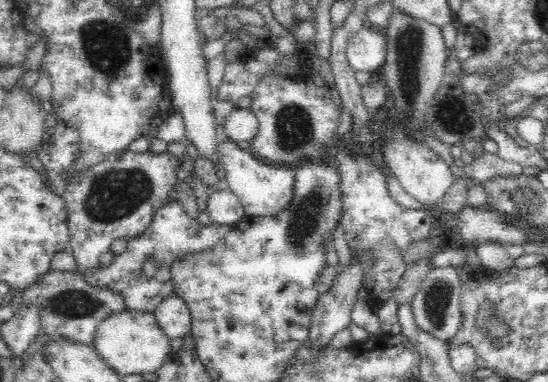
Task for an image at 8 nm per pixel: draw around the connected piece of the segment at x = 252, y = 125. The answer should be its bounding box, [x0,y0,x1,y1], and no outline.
[223,107,258,144]

